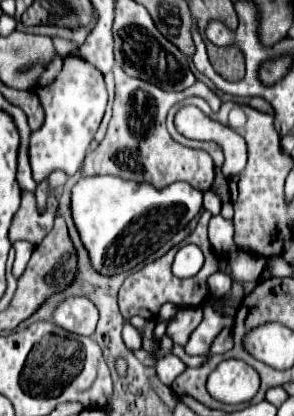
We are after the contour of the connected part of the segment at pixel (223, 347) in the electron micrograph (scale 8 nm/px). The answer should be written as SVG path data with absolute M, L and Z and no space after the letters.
M223 329L217 339L213 341L213 347L211 347L211 353L225 353L233 347L233 335L231 335L231 329Z

